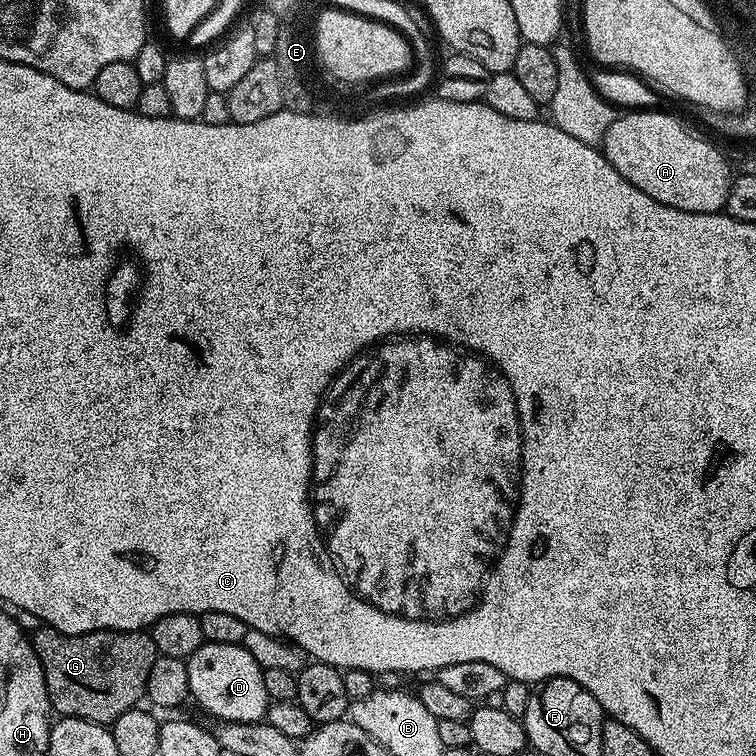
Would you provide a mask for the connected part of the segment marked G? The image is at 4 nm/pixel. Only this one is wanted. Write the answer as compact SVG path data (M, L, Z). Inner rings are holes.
M40 626L30 639L44 671L51 711L57 717L77 716L80 720L111 726L126 710L145 699L147 678L158 655L147 631L105 630L68 636L56 628Z

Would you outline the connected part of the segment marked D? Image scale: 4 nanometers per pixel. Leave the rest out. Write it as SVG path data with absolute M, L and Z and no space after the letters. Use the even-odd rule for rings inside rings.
M205 642L187 659L189 670L189 690L191 699L197 700L212 716L217 716L220 722L229 724L259 724L268 715L270 701L266 694L264 669L254 662L254 654L246 650L243 644L210 644Z

